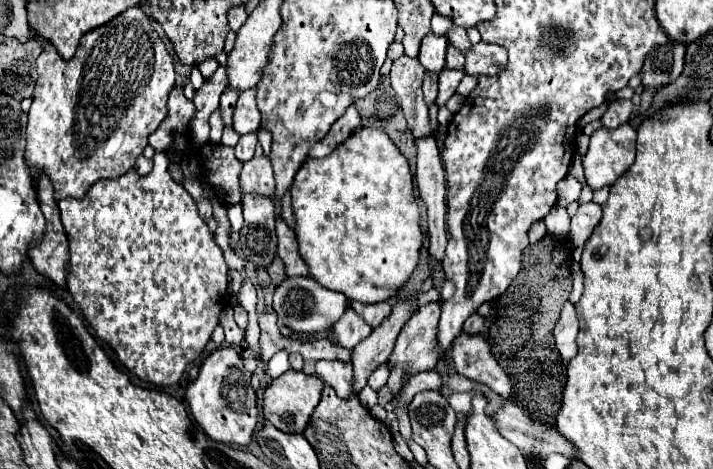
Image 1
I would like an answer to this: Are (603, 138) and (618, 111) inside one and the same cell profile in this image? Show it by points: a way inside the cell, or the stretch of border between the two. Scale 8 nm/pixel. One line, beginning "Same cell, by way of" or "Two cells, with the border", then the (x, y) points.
Two cells, with the border (603, 126), (607, 127), (608, 129), (614, 130), (624, 125), (624, 123), (630, 122)

